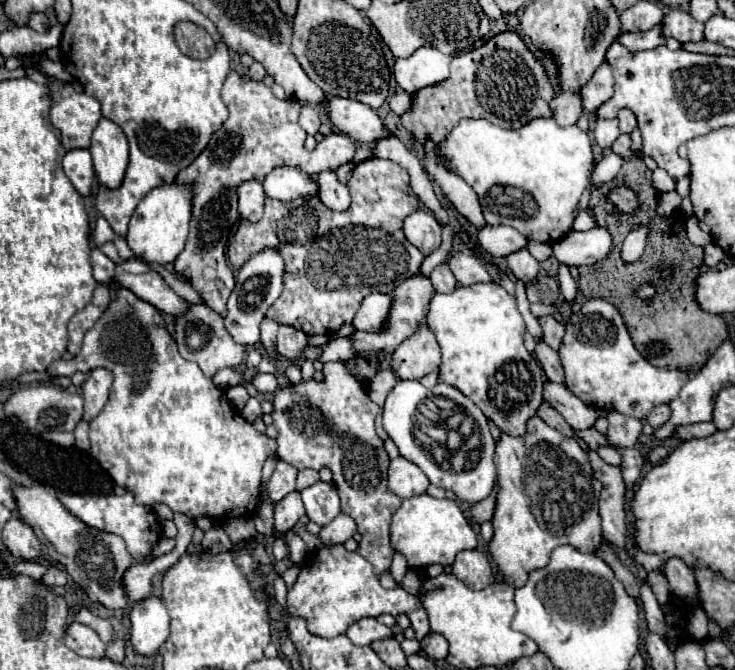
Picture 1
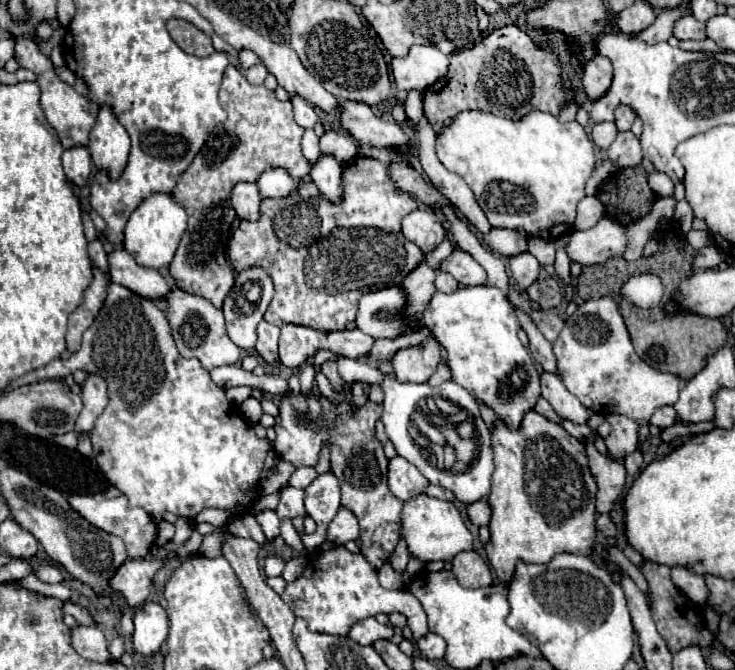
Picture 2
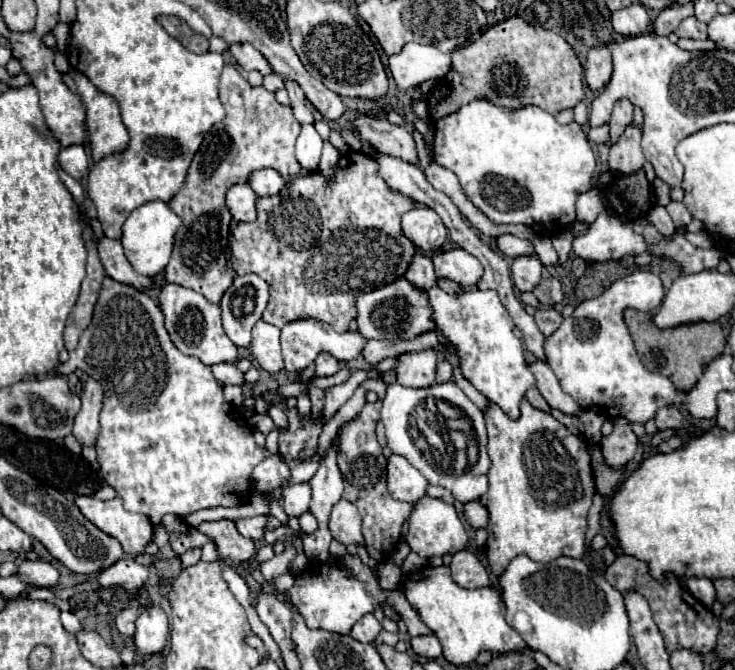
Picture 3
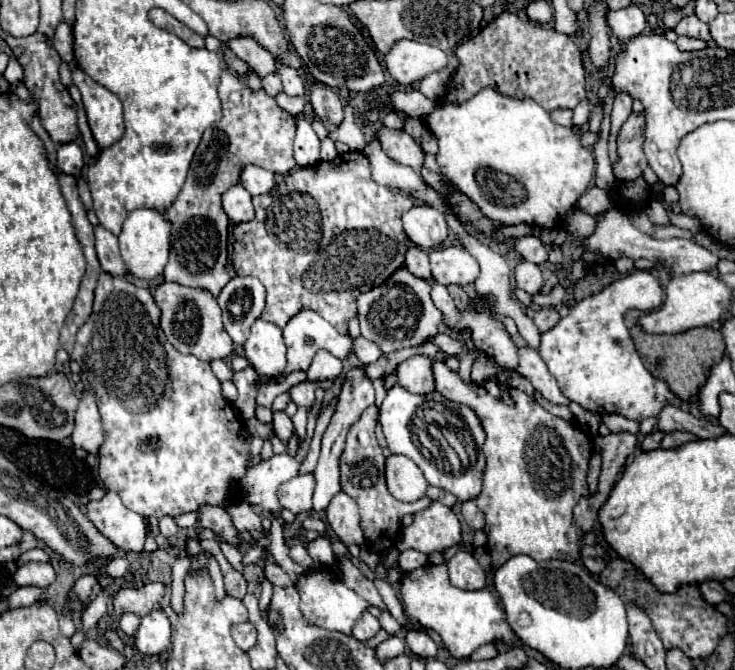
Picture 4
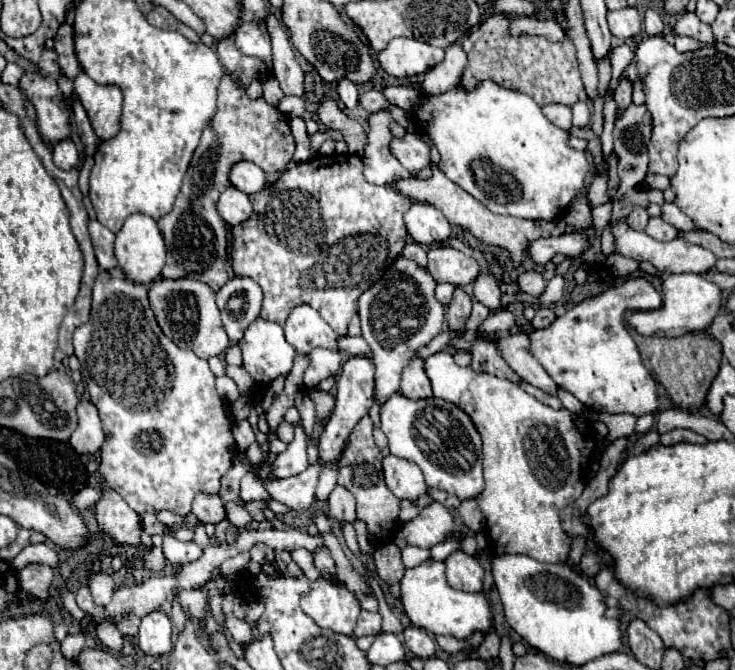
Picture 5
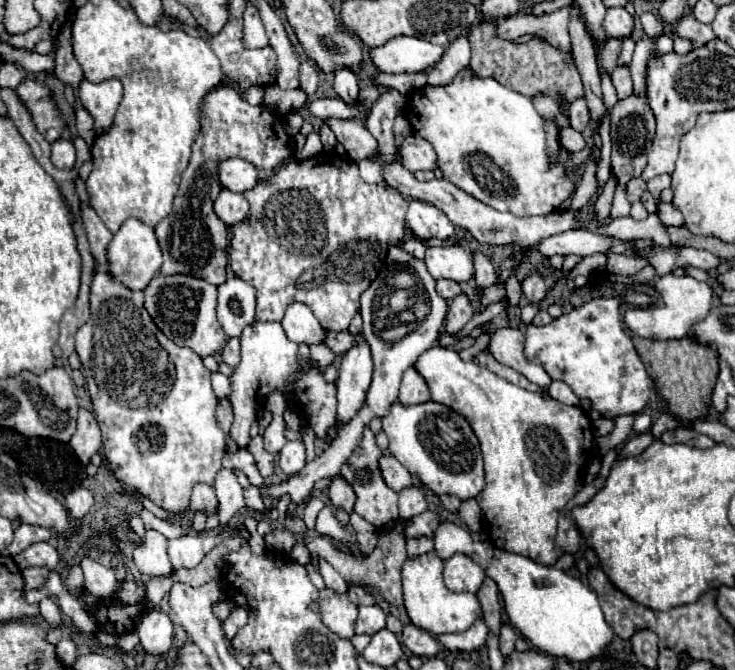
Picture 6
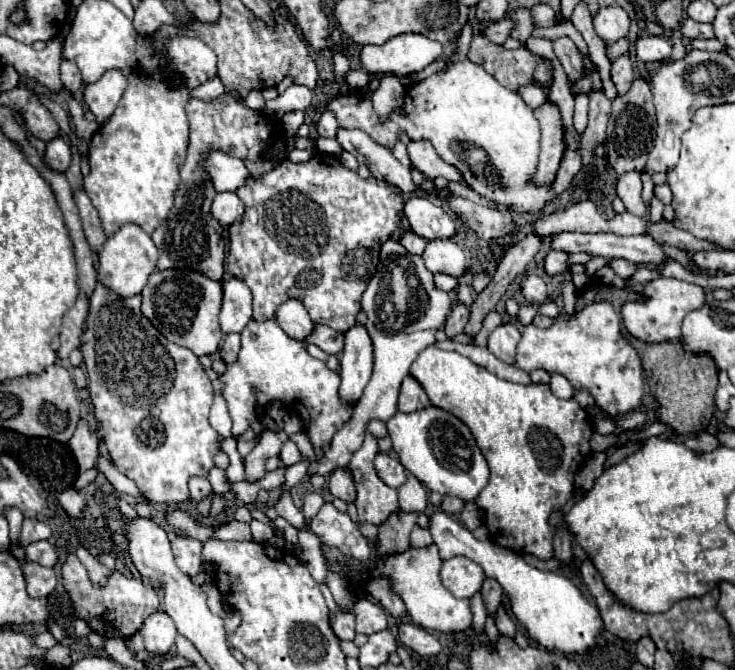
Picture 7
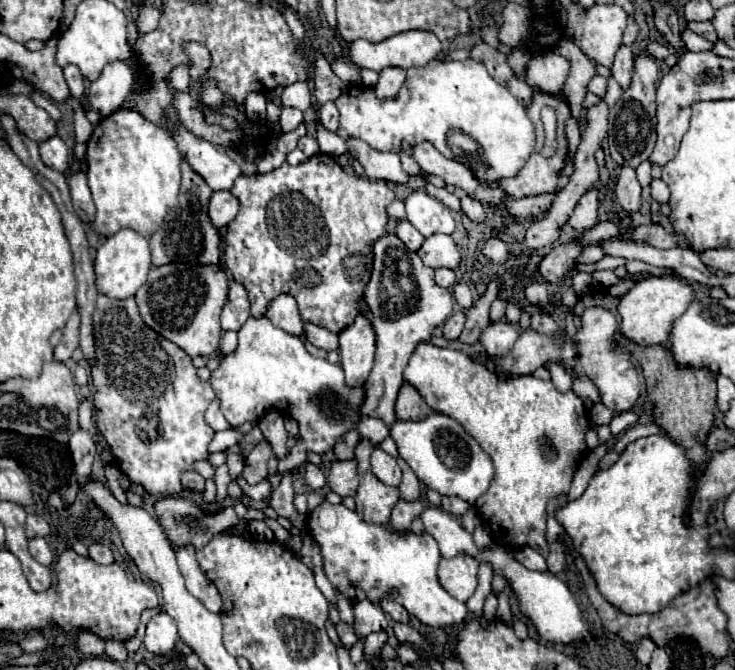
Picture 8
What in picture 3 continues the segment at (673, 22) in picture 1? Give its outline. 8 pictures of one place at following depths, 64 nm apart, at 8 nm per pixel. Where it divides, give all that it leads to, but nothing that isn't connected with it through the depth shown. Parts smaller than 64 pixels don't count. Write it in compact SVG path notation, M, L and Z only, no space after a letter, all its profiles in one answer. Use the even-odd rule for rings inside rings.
M694 16L686 18L680 22L680 26L676 28L676 36L678 38L700 38L700 40L706 40L706 24L700 22L700 32L698 32L698 20Z

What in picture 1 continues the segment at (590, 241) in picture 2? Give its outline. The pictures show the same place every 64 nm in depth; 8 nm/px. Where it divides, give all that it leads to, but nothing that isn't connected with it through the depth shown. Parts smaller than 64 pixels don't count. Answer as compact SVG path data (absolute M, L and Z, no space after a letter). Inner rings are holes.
M596 226L588 232L570 230L566 236L556 240L556 244L552 244L552 250L560 264L582 266L606 258L610 246L612 246L612 236L608 234L608 230Z

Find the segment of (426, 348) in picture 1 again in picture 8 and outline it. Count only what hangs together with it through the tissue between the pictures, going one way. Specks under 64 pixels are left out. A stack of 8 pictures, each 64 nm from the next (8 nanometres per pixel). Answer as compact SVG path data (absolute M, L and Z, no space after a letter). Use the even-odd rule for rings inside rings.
M404 382L396 400L396 418L402 420L416 420L416 416L426 416L430 410L430 406L426 404L426 400L420 396L420 392Z

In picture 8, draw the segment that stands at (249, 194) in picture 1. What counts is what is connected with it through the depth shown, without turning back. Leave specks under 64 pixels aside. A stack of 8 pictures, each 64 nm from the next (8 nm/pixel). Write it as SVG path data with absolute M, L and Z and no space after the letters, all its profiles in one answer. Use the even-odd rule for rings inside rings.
M214 192L210 206L208 206L208 216L216 228L228 226L236 214L240 212L240 202L230 194L230 192Z

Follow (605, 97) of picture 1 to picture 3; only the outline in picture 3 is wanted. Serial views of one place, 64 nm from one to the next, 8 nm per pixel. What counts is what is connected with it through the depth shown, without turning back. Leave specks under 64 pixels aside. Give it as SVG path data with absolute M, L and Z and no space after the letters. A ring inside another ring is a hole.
M590 48L584 64L584 80L592 92L600 92L612 76L612 56L608 48Z

